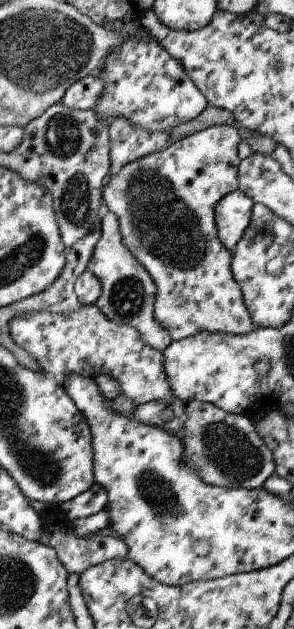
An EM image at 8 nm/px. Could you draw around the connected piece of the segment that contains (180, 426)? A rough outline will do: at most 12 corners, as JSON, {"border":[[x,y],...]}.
{"border":[[208,402],[131,415],[183,438],[211,486],[260,488],[277,472],[247,415]]}

